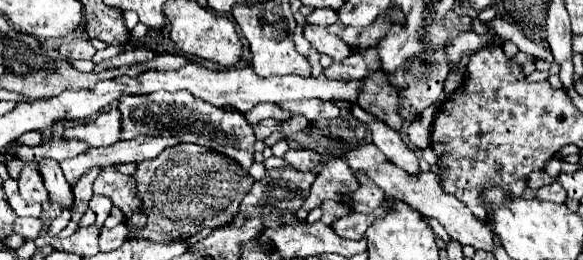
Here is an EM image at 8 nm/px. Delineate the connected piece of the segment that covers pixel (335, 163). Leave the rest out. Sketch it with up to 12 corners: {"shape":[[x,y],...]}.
{"shape":[[333,157],[317,173],[303,207],[343,201],[359,187],[343,159]]}

